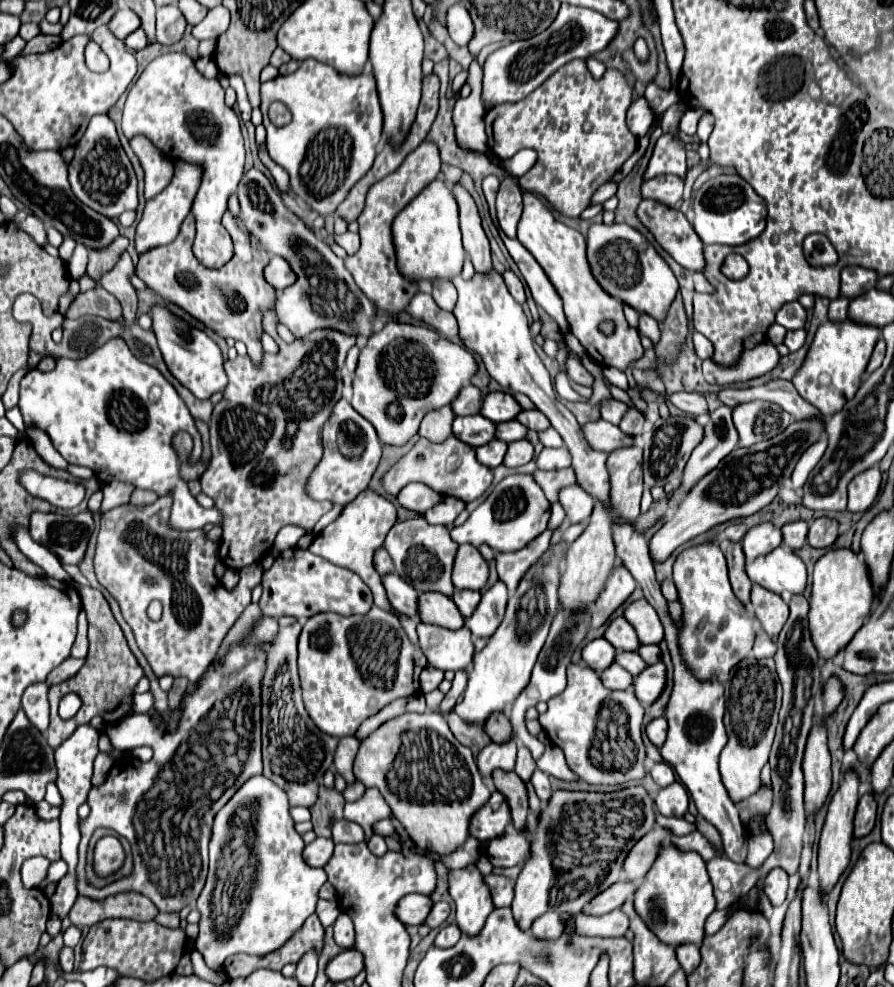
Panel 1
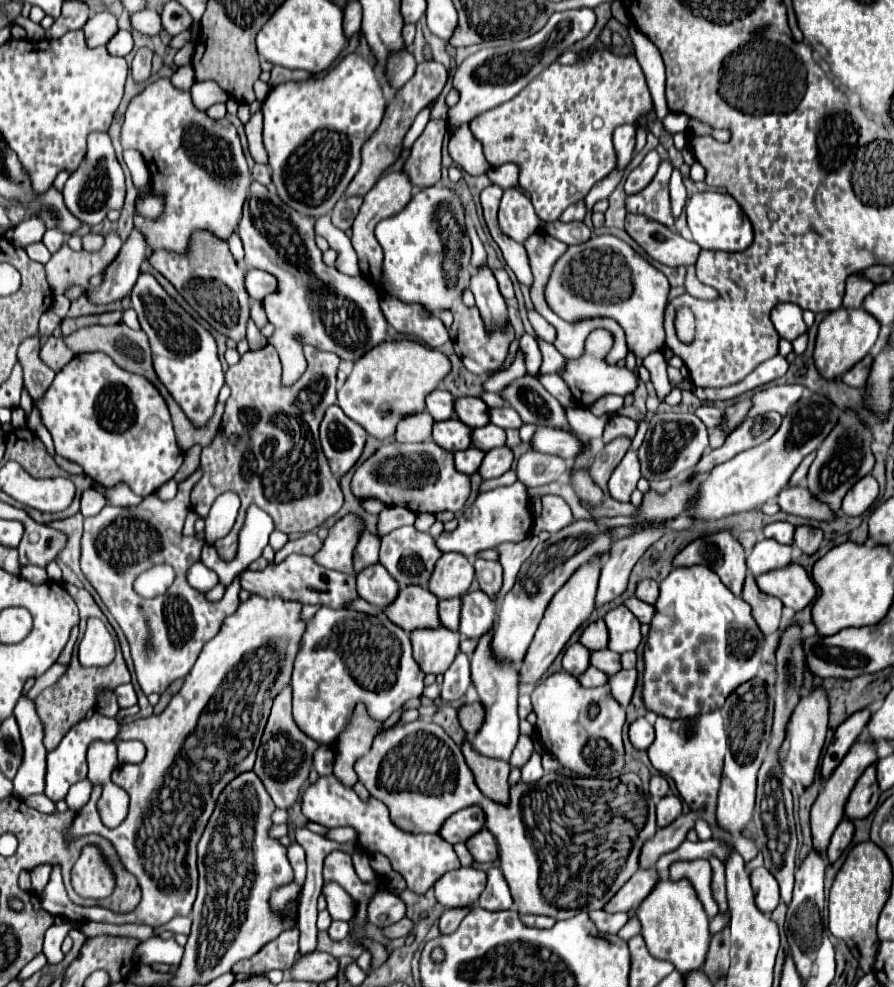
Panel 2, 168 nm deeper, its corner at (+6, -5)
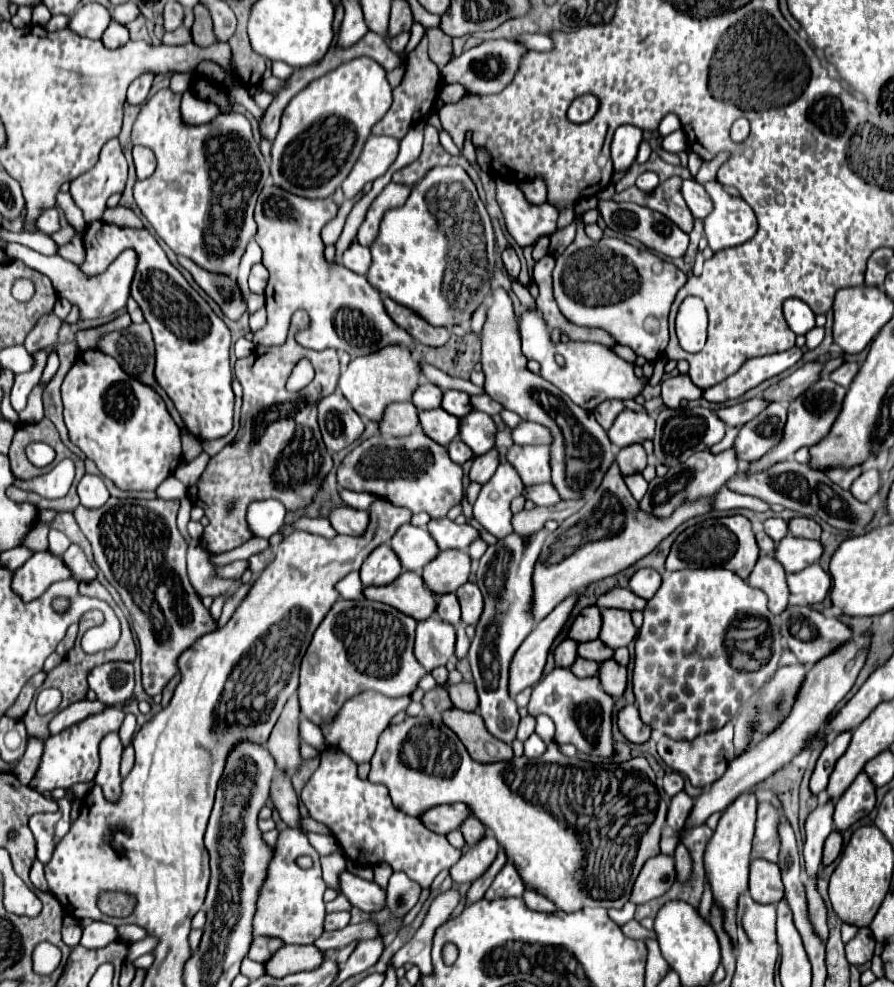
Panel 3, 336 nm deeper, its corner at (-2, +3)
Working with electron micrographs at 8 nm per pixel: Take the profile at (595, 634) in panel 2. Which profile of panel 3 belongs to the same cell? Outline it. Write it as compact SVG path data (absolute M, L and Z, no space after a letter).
M590 606L582 610L582 614L574 620L570 628L570 636L576 642L588 642L598 638L598 630L602 630L602 614L598 606Z

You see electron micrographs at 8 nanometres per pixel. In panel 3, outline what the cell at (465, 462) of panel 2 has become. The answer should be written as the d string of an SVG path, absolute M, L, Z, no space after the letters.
M458 438L448 446L448 452L450 452L450 458L454 458L456 464L464 464L464 462L474 458L474 452L462 440L458 440Z

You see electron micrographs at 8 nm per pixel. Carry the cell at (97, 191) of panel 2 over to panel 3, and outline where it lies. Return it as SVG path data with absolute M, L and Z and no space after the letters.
M112 138L104 144L102 152L100 152L100 160L96 162L96 166L92 170L88 170L86 174L78 176L76 180L70 182L70 194L72 200L76 202L76 206L82 210L86 224L102 220L102 214L106 210L106 200L116 194L116 192L124 192L126 186L126 178L128 178L128 162L124 158L124 152L120 148L118 138Z

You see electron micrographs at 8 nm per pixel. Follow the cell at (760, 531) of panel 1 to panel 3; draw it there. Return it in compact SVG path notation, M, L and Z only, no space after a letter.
M786 536L776 544L774 558L784 566L784 570L798 572L810 564L814 564L822 554L822 544L816 540L802 540L794 536Z

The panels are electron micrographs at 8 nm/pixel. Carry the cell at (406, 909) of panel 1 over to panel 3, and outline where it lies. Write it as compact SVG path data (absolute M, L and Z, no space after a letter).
M344 872L340 876L340 884L342 894L350 900L352 906L358 906L368 914L386 908L386 890L380 888L376 882L368 882L350 872Z

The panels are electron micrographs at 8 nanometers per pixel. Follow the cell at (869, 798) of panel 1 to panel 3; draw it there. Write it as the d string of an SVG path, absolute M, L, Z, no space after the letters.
M832 830L832 834L826 838L826 844L824 844L824 858L822 858L822 864L828 866L832 864L838 854L842 852L842 834L838 830Z

